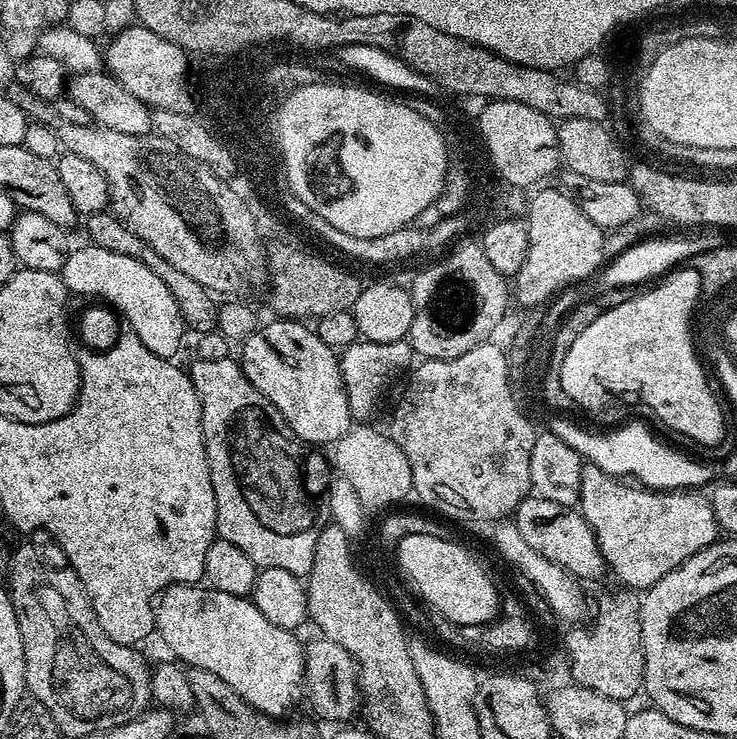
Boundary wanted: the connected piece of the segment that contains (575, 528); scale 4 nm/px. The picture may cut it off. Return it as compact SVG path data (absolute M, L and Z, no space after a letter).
M529 494L514 513L514 523L522 534L527 545L538 550L542 558L550 558L550 562L558 562L566 570L570 570L581 581L596 580L605 575L606 565L600 547L596 541L594 530L576 510L565 510L558 502L550 502L546 498Z

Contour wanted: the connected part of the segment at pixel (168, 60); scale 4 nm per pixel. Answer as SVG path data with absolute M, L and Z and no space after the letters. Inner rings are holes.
M129 26L117 31L116 36L103 49L103 67L134 98L148 105L149 109L165 108L175 112L192 112L192 92L188 89L188 60L183 48L158 38L154 30L143 26Z

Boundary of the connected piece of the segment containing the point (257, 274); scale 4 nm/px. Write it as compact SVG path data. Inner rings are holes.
M21 91L18 99L22 110L27 112L35 123L49 125L56 131L59 143L78 158L86 158L86 162L94 162L108 183L111 211L150 250L166 258L174 270L182 270L182 274L194 278L213 294L224 298L244 298L247 292L269 283L270 277L264 273L264 260L260 260L260 244L256 244L256 232L252 232L252 220L248 220L245 208L240 208L240 200L228 192L228 188L218 186L218 178L205 164L182 154L178 146L155 134L139 136L138 134L122 134L118 130L102 128L94 124L74 126L74 122L66 122L56 115L56 109L47 100L40 100L33 92Z

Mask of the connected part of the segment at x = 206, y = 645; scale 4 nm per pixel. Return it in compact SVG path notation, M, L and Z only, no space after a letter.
M174 584L164 589L155 609L155 631L158 636L160 632L165 646L177 656L173 657L185 665L218 675L222 682L233 688L251 708L256 708L269 718L284 718L295 706L296 699L299 696L301 699L302 689L305 687L305 645L296 641L296 632L287 632L282 626L274 626L274 622L268 621L266 614L262 614L262 610L258 610L258 606L253 604L249 597L226 594L211 586Z

